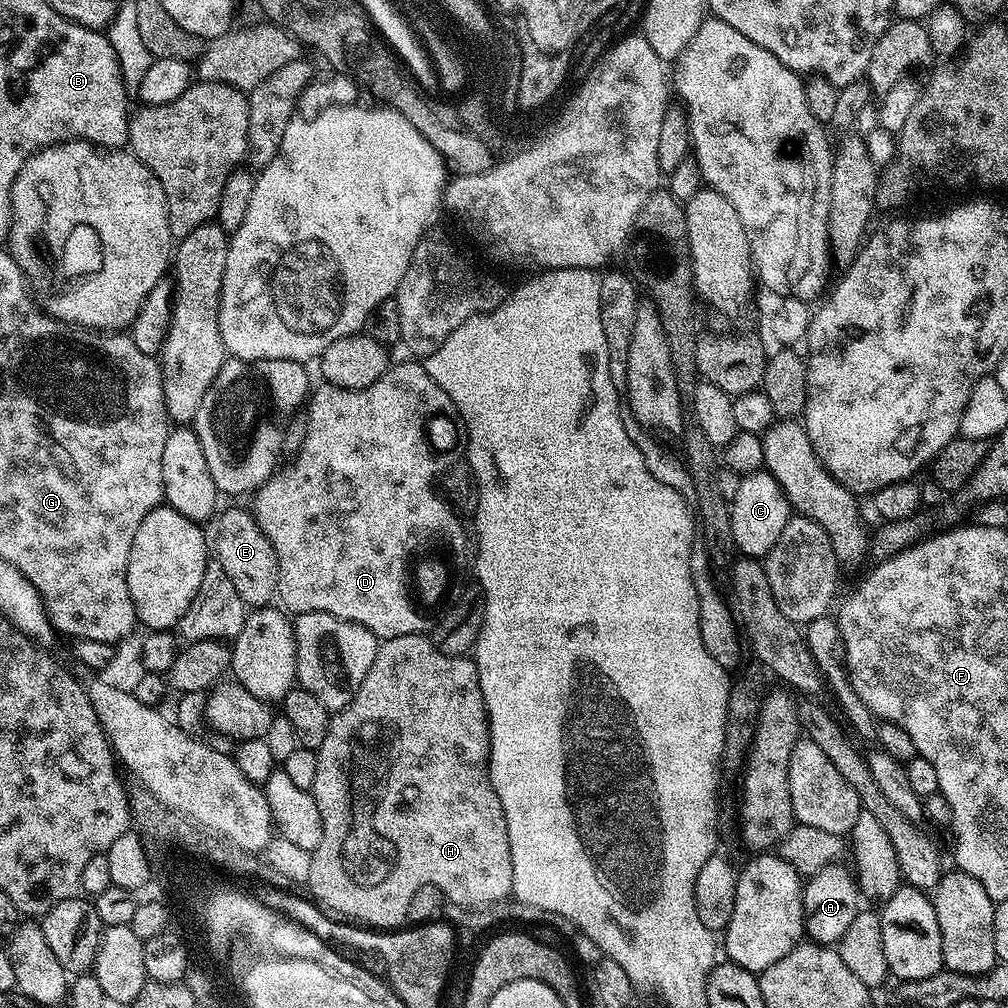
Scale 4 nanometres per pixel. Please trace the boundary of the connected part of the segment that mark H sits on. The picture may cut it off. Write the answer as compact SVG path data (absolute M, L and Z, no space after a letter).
M424 634L381 639L376 645L374 662L366 678L362 678L362 686L358 686L351 702L329 719L326 738L322 738L322 746L316 752L318 774L314 774L314 786L310 791L318 802L318 814L322 814L322 842L318 842L318 846L311 852L312 861L306 883L311 899L329 913L372 930L399 929L408 920L410 898L418 886L438 886L445 901L458 903L459 906L479 906L509 899L514 882L514 862L510 858L510 834L506 830L504 807L490 782L489 754L488 711L482 698L475 659L442 654Z

